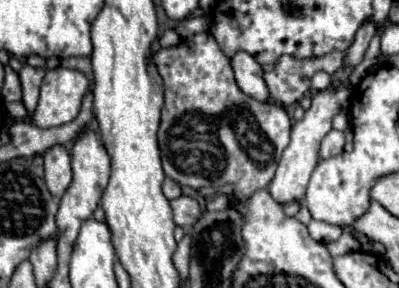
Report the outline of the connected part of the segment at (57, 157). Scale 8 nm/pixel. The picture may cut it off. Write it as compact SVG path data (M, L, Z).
M54 145L44 153L44 181L54 197L62 197L72 181L70 153L62 145Z

